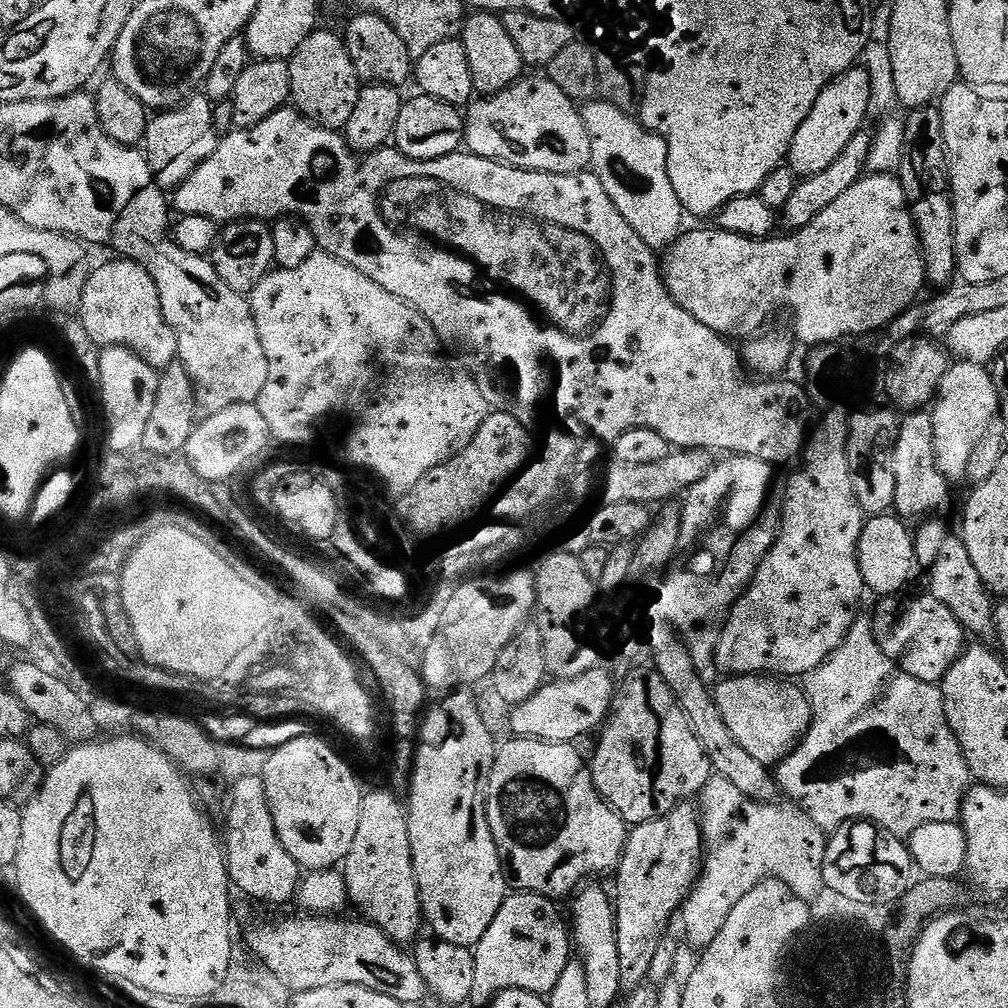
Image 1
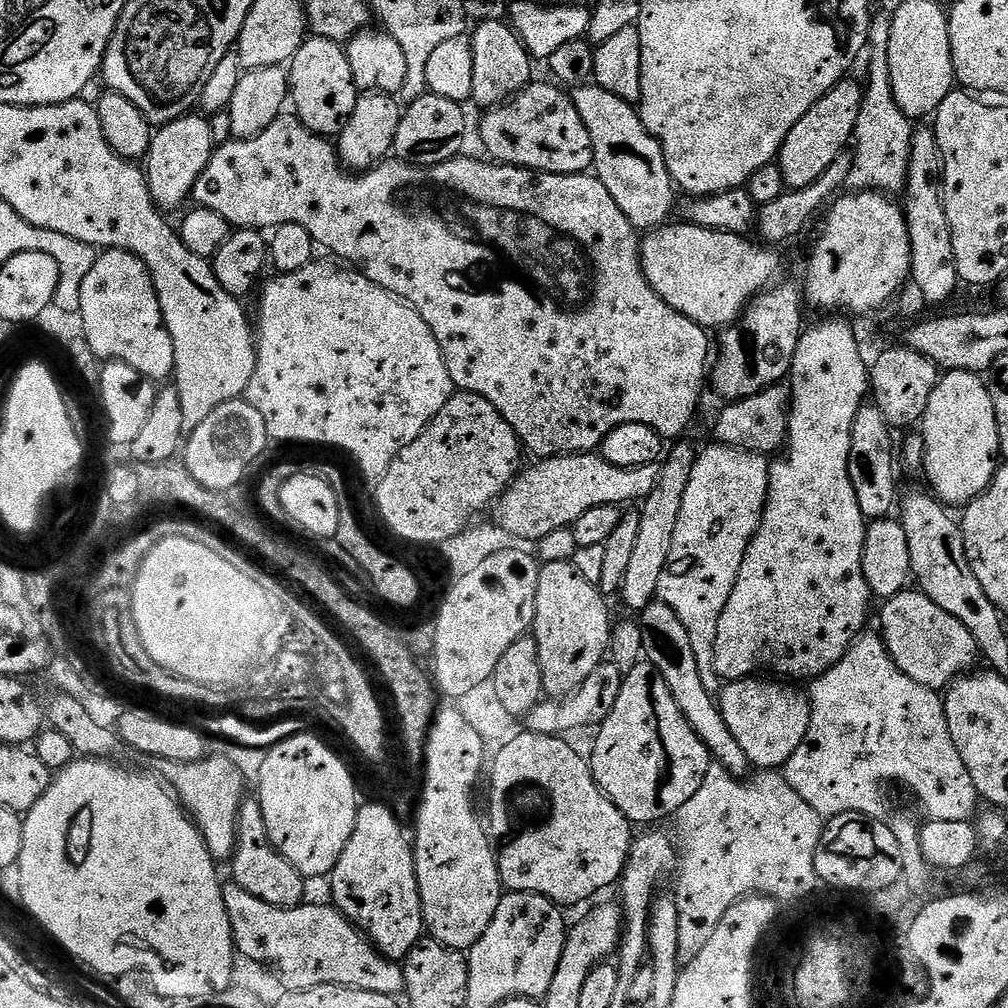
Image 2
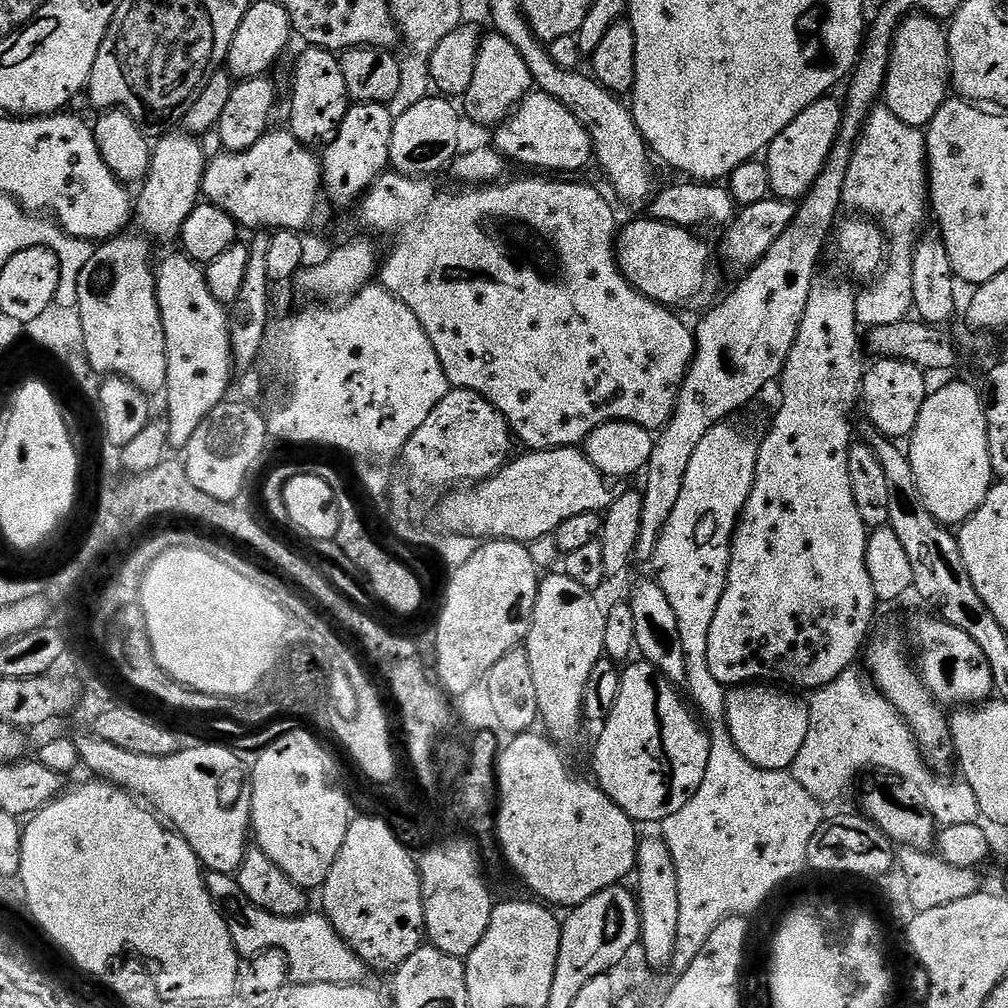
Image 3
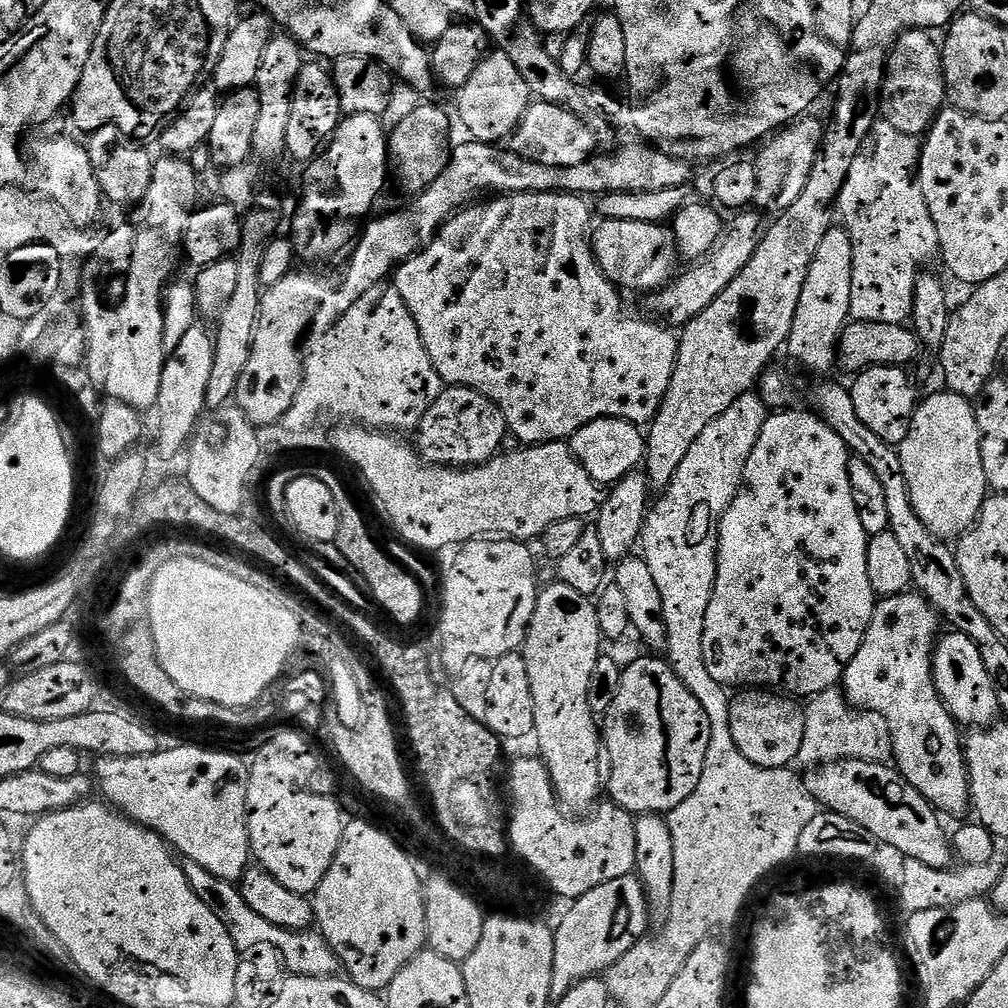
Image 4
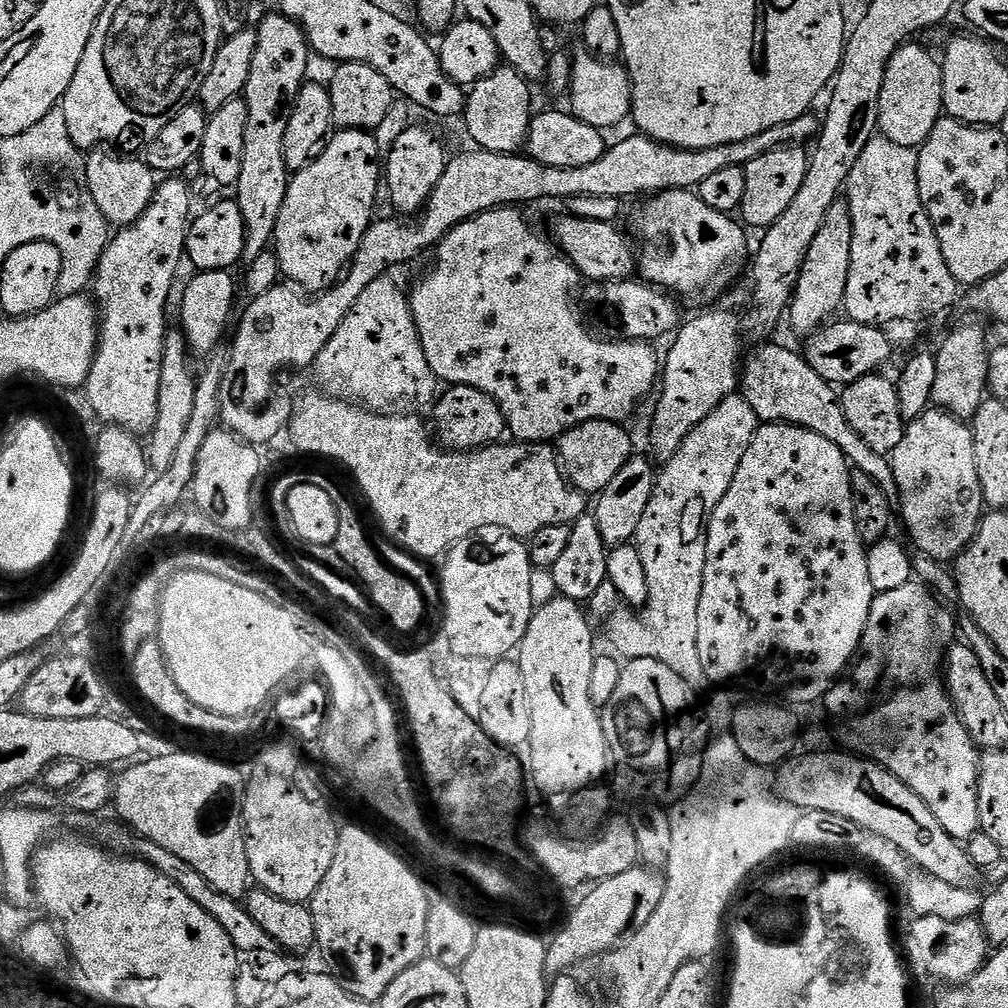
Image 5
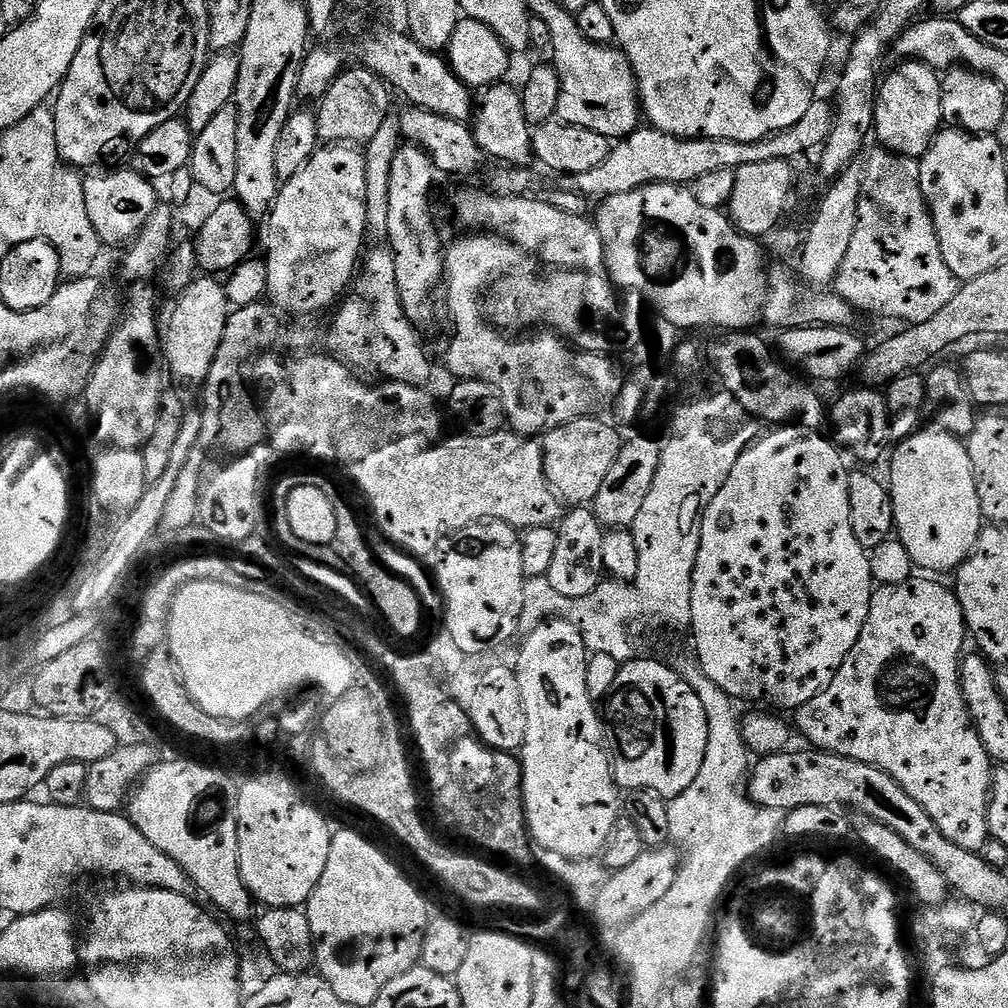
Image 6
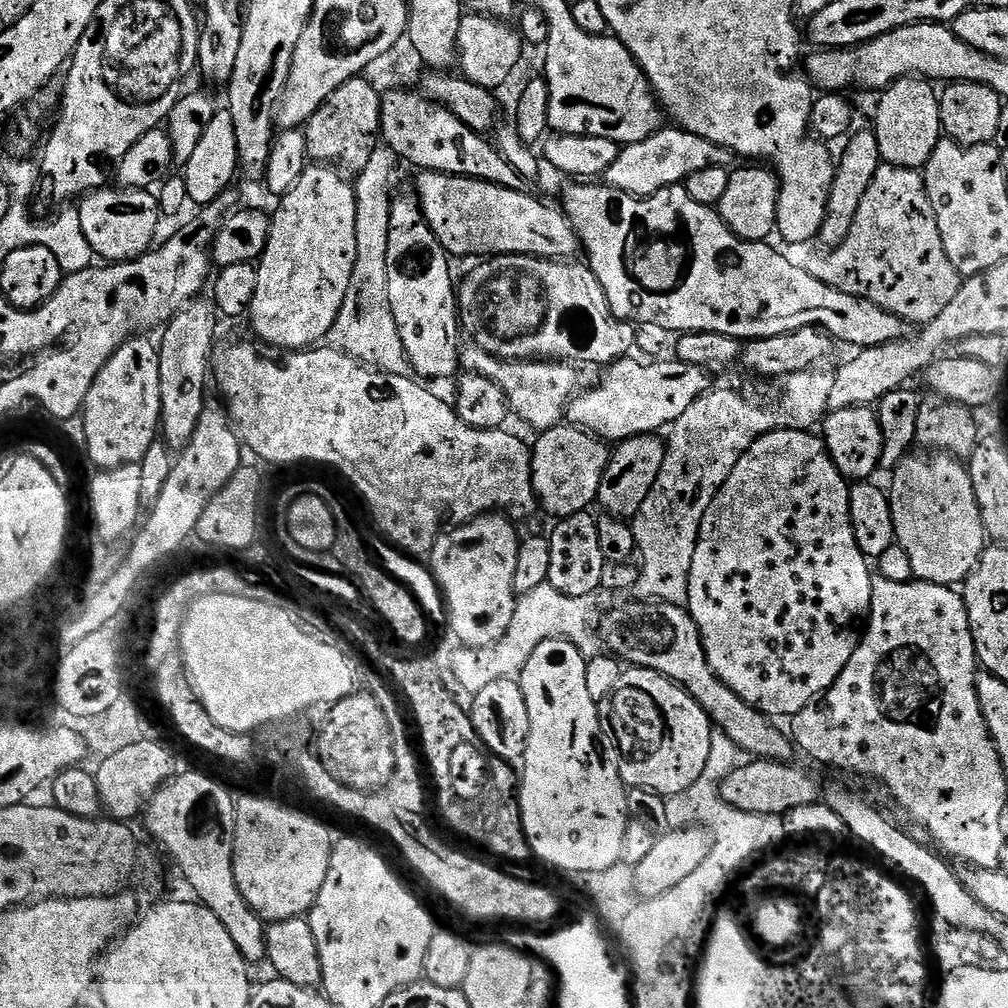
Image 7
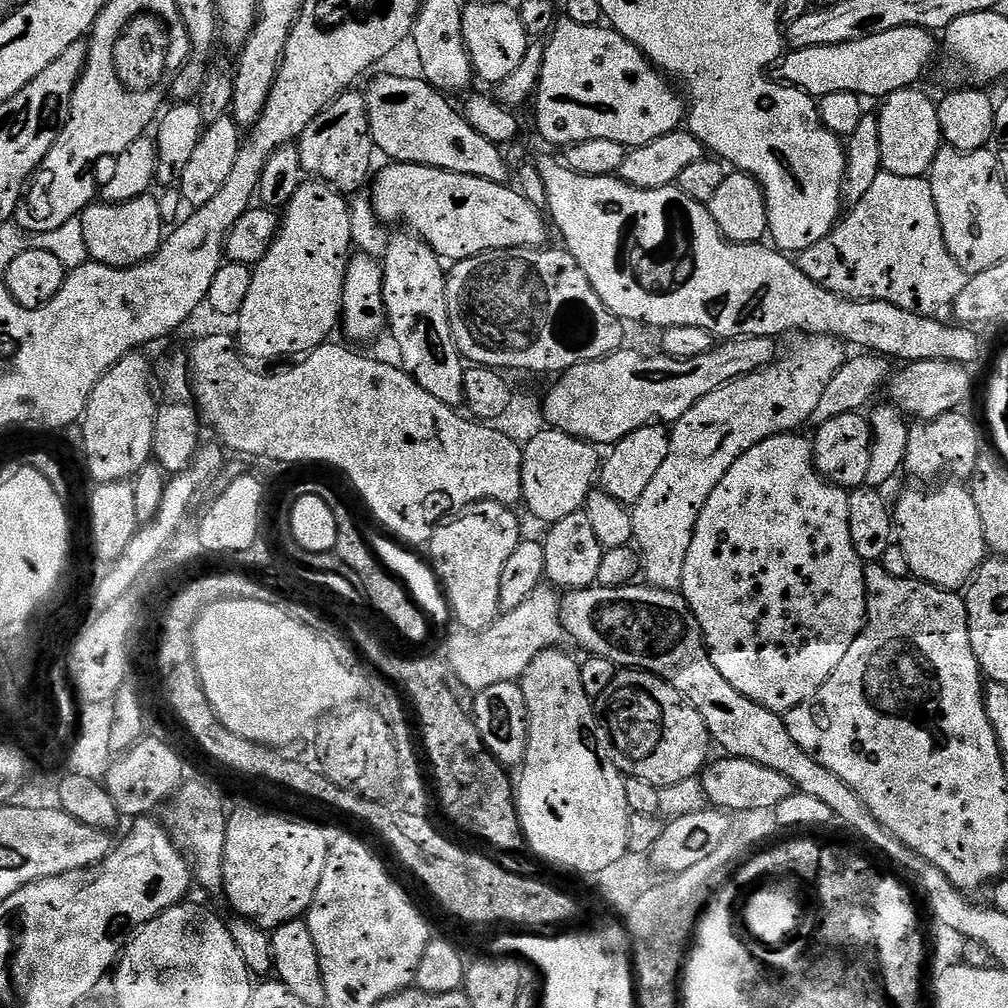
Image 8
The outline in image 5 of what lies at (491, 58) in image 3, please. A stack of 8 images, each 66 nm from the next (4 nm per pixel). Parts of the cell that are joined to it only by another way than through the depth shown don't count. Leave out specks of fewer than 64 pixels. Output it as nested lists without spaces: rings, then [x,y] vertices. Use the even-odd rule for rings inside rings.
[[[501,66],[471,85],[464,102],[462,121],[468,136],[477,149],[485,152],[516,154],[528,143],[528,131],[532,125],[532,92],[529,81],[514,68]]]

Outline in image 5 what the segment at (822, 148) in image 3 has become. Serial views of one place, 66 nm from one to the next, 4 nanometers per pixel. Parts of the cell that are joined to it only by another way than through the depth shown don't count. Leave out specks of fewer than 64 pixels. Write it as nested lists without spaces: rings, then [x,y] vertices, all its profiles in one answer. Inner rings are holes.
[[[785,146],[770,150],[770,154],[762,154],[754,158],[749,164],[743,165],[746,174],[746,194],[742,194],[739,215],[744,216],[743,223],[749,229],[760,228],[766,230],[782,214],[786,214],[786,206],[794,202],[798,190],[802,190],[802,182],[806,178],[809,153],[800,146]]]

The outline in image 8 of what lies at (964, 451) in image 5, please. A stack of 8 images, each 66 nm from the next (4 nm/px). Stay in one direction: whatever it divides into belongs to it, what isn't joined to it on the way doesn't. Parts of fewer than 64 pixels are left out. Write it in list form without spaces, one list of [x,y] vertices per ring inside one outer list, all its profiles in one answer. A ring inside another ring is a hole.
[[[951,483],[929,487],[932,488],[929,492],[902,493],[900,501],[894,504],[894,532],[898,537],[898,547],[906,554],[906,562],[910,562],[910,573],[915,579],[925,580],[927,584],[939,588],[960,590],[984,563],[986,545],[982,534],[982,518],[978,514],[978,506],[974,506],[971,491],[963,483]]]

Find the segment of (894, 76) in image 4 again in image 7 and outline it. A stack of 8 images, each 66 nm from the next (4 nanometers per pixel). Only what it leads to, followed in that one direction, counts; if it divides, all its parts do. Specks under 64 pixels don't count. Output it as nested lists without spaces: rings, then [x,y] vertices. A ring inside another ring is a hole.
[[[907,76],[894,81],[890,87],[879,93],[880,101],[876,104],[874,131],[878,138],[878,150],[883,163],[920,170],[928,163],[930,154],[934,154],[938,142],[942,139],[942,129],[940,126],[940,98],[937,89],[932,88],[935,87],[919,76]]]

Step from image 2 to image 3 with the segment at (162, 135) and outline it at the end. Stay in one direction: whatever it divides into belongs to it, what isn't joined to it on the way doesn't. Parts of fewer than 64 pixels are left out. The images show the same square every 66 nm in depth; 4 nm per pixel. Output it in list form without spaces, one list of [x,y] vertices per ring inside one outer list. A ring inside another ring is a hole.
[[[180,132],[155,141],[148,174],[139,189],[140,196],[138,192],[134,200],[135,223],[140,223],[150,235],[157,236],[160,240],[175,241],[186,218],[202,200],[206,167],[203,146],[195,135]]]

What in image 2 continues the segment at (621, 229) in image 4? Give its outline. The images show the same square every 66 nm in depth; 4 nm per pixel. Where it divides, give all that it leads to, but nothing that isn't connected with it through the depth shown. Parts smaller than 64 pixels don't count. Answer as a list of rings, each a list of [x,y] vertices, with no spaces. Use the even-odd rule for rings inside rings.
[[[669,222],[651,229],[641,239],[640,264],[666,306],[706,330],[722,330],[735,324],[752,299],[765,291],[780,272],[779,251],[751,244],[748,239],[747,235],[706,230],[697,224]]]

